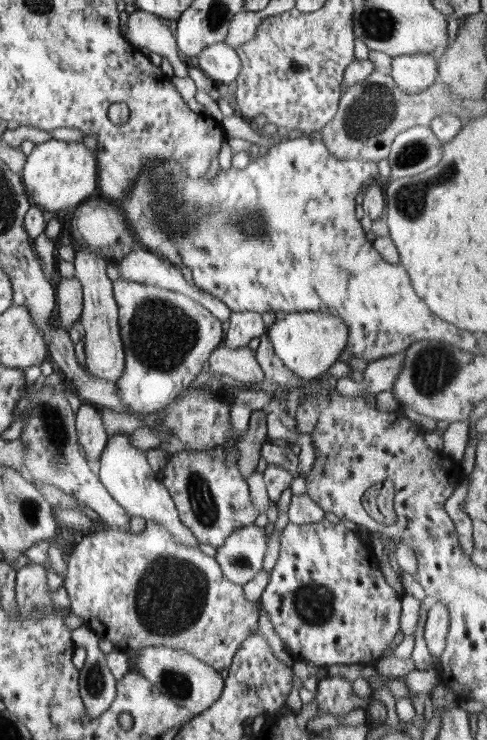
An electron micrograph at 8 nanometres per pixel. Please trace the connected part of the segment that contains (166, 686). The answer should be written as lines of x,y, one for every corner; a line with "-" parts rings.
146,646
138,650
138,668
173,705
200,714
220,698
225,680
220,672
186,651
166,646

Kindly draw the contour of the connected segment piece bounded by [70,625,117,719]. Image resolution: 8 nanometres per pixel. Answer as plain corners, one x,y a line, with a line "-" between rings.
87,625
72,629
70,635
76,647
86,648
84,666
80,669
79,690
86,714
98,718
110,708
117,695
117,680
106,664
106,654
98,646
99,637

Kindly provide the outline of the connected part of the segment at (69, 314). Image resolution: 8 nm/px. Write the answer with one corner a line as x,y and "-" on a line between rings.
75,277
62,278
55,288
60,326
65,330
71,329
81,317
84,308
82,291
82,284

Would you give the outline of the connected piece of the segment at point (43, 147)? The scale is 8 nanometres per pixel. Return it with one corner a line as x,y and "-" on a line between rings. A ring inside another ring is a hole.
51,139
35,145
32,152
26,156
24,169
20,174
31,206
36,206
44,212
55,213
58,210
76,208
99,192
98,160
95,152
86,148
83,142

